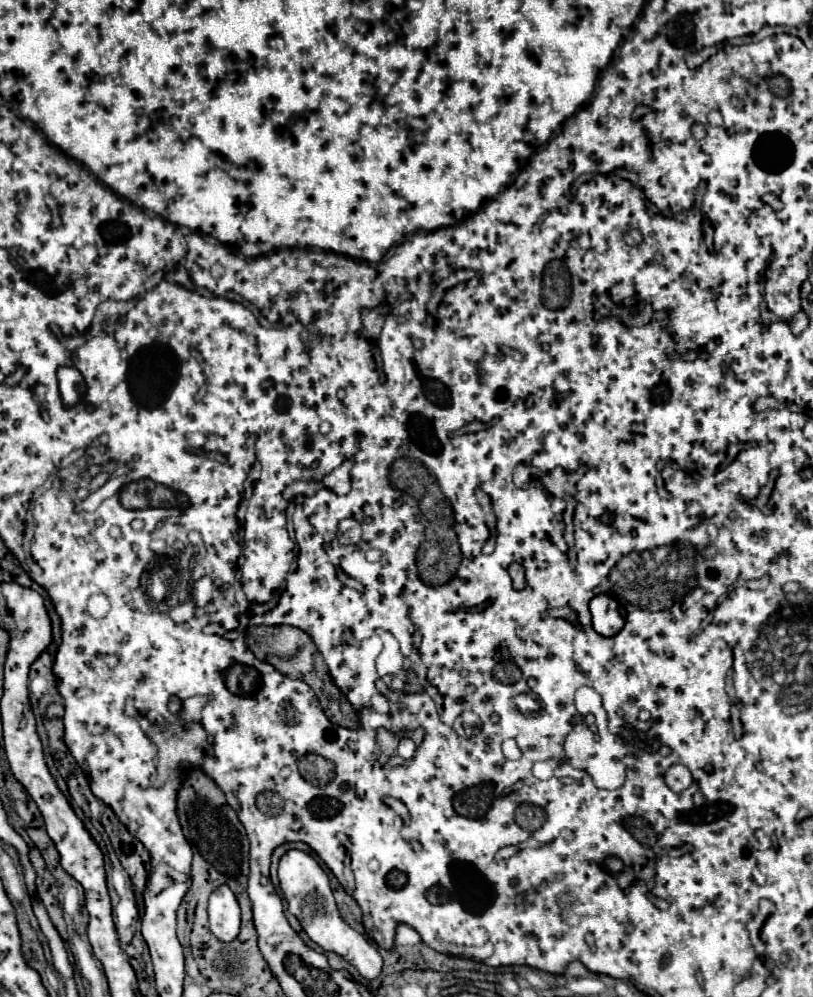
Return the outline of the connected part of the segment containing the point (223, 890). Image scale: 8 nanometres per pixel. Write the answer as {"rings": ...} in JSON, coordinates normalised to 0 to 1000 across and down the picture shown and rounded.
{"rings":[[[273,888],[257,900],[256,913],[257,930],[260,936],[274,944],[289,944],[296,932],[296,912],[285,893],[280,888]]]}

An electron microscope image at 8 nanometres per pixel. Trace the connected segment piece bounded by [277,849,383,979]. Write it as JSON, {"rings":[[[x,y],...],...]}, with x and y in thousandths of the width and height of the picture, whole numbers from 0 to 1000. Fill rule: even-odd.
{"rings":[[[358,852],[346,860],[341,876],[343,876],[343,890],[355,908],[355,916],[360,916],[368,922],[368,926],[375,932],[375,936],[380,938],[380,942],[385,946],[390,946],[392,950],[397,950],[400,954],[410,954],[410,956],[419,958],[422,962],[427,962],[444,976],[444,980],[449,980],[449,982],[466,980],[471,962],[469,962],[464,950],[456,948],[444,936],[432,932],[419,922],[410,896],[407,896],[407,890],[405,890],[405,880],[392,870],[392,866],[380,856]]]}

